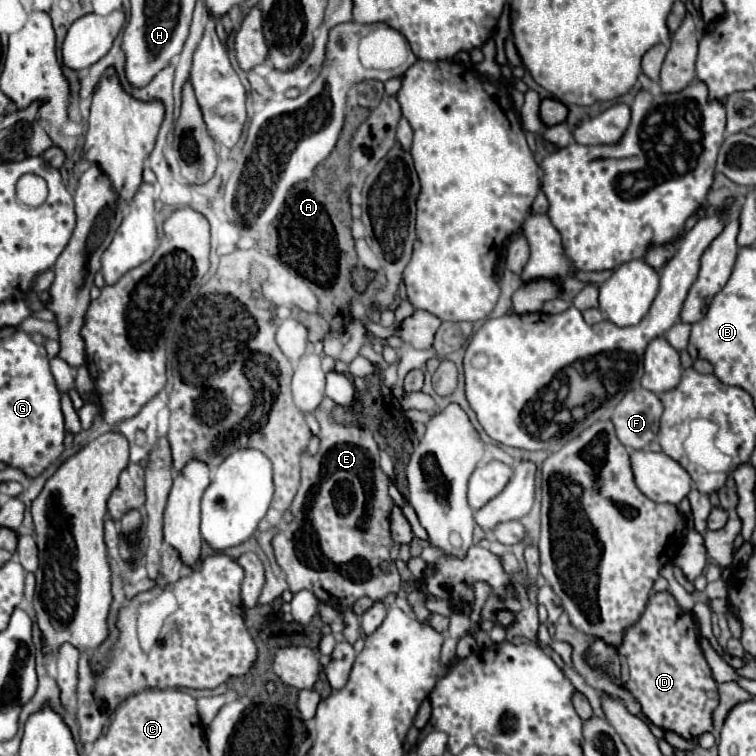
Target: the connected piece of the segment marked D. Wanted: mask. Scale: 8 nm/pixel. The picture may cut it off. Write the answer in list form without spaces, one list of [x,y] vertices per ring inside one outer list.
[[[656,592],[650,596],[650,602],[640,616],[640,620],[628,628],[624,636],[624,644],[620,648],[610,648],[602,640],[594,640],[590,644],[590,664],[602,666],[614,676],[616,684],[626,686],[642,704],[644,714],[652,724],[656,724],[662,730],[678,732],[684,738],[700,736],[704,732],[712,730],[712,712],[718,706],[718,700],[712,700],[712,670],[708,662],[702,656],[702,650],[698,646],[698,624],[694,614],[682,612],[676,606],[676,600],[670,592]]]

